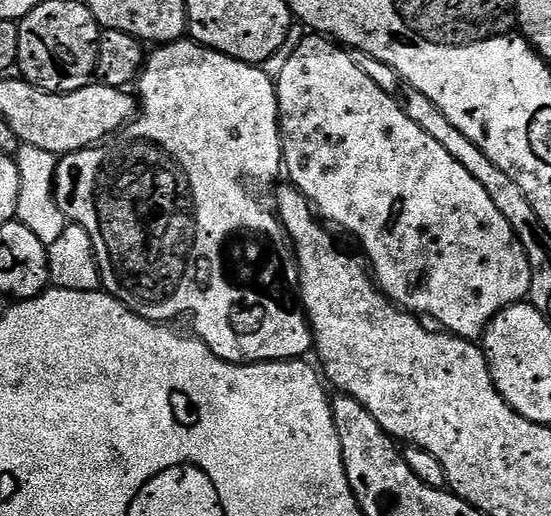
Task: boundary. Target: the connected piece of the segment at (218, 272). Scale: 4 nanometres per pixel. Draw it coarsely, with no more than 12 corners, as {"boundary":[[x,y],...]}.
{"boundary":[[159,45],[62,156],[102,290],[227,363],[312,350],[276,80]]}

